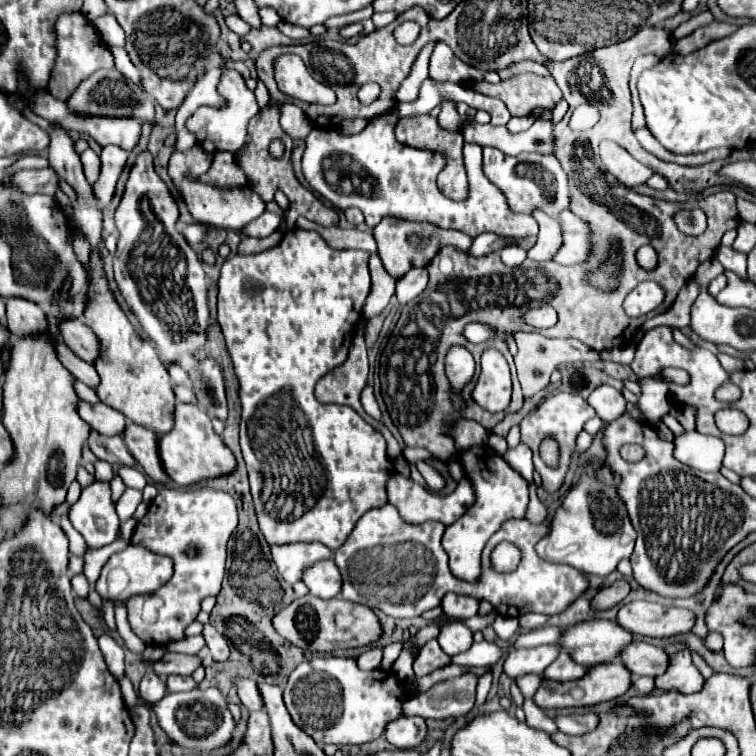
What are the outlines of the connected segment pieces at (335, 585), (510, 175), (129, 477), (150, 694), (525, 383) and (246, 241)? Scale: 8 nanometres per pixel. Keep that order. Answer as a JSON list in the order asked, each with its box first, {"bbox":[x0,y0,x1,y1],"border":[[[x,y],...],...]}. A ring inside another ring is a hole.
[{"bbox":[304,560,342,600],"border":[[[322,560],[320,564],[314,564],[314,568],[306,568],[304,584],[314,596],[324,600],[336,598],[342,592],[342,576],[334,560]]]},{"bbox":[484,148,570,218],"border":[[[484,148],[484,176],[496,184],[512,210],[522,214],[532,214],[534,210],[542,210],[548,216],[556,218],[562,210],[570,204],[570,190],[568,190],[568,176],[562,170],[560,162],[552,156],[544,154],[520,154],[520,156],[506,156],[498,148]]]},{"bbox":[118,466,146,490],"border":[[[122,466],[118,470],[118,476],[122,478],[122,482],[128,486],[128,488],[136,488],[136,490],[142,490],[146,486],[146,476],[136,470],[136,468],[130,468],[130,466]]]},{"bbox":[140,670,168,704],"border":[[[148,670],[140,682],[140,694],[148,704],[156,704],[168,694],[166,682],[160,676],[156,676],[152,670]]]},{"bbox":[513,332,600,398],"border":[[[517,332],[513,336],[518,352],[514,356],[516,370],[518,370],[518,380],[522,384],[522,392],[524,398],[530,398],[534,394],[538,394],[540,390],[544,390],[550,382],[550,374],[552,370],[556,370],[560,364],[574,364],[574,362],[598,362],[600,360],[600,352],[588,348],[586,344],[582,344],[576,338],[551,339],[546,338],[538,333]],[[530,336],[536,336],[534,340]]]},{"bbox":[238,230,282,254],"border":[[[280,230],[272,232],[268,238],[242,238],[238,244],[238,254],[260,254],[264,250],[278,246],[280,240],[282,240]]]}]

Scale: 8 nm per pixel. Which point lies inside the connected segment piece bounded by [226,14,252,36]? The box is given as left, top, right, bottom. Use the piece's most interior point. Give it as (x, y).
(241, 28)

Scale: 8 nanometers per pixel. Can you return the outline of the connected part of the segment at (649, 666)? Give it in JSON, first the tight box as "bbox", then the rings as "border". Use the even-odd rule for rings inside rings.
{"bbox":[620,642,670,678],"border":[[[638,642],[634,644],[634,648],[626,648],[626,652],[622,652],[620,658],[634,676],[656,678],[662,676],[662,672],[666,672],[670,664],[670,656],[662,648],[646,642]]]}

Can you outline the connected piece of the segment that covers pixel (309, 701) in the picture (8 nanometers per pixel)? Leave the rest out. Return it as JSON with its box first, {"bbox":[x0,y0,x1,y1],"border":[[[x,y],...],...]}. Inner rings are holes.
{"bbox":[284,656,406,744],"border":[[[320,656],[302,662],[288,678],[288,684],[284,688],[284,704],[298,728],[302,728],[310,738],[316,740],[316,744],[366,744],[382,736],[388,722],[396,720],[402,712],[402,702],[406,700],[404,684],[386,684],[394,682],[394,674],[386,670],[372,670],[362,672],[356,666],[356,658],[336,658],[336,656]]]}

